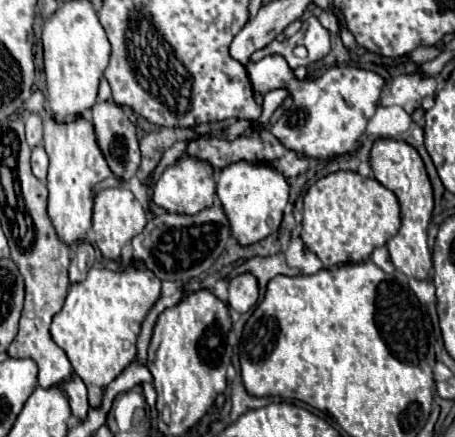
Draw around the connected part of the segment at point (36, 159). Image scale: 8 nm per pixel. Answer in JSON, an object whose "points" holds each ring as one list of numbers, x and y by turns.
{"points":[[43,145,33,147,33,153,31,153,31,167,33,167,33,175,35,175,37,179,45,181,45,177,47,177,47,167,49,167,49,157,47,157]]}

